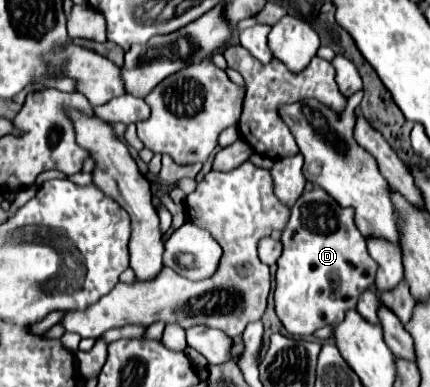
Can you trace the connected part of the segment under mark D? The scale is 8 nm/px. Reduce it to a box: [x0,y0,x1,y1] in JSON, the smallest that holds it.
[274,187,376,337]

